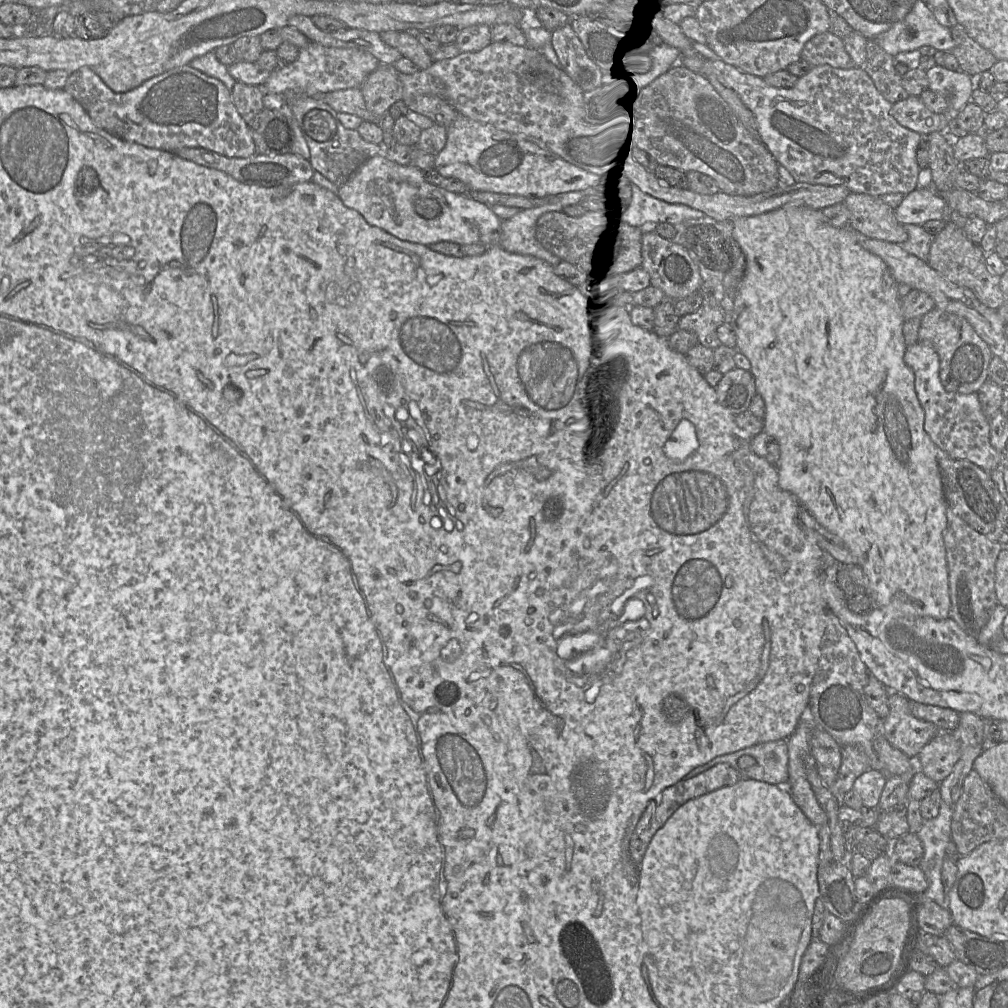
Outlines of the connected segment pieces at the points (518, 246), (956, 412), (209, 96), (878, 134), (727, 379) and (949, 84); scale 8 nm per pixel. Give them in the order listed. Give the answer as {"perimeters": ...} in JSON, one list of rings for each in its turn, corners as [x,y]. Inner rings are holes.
{"perimeters":[[[[561,202],[540,208],[535,206],[522,209],[513,217],[503,220],[499,245],[510,253],[534,256],[553,267],[556,266],[561,259],[544,249],[538,242],[535,235],[536,222],[544,213],[562,211],[565,206],[567,205]]],[[[919,341],[907,347],[904,362],[915,374],[915,391],[925,412],[925,431],[942,454],[954,459],[968,460],[988,473],[1000,468],[1003,453],[991,445],[990,419],[982,411],[978,393],[947,392],[940,380],[939,356],[927,342]]],[[[190,64],[154,76],[123,93],[114,92],[90,67],[84,66],[69,75],[63,90],[81,105],[97,127],[127,142],[173,153],[181,148],[205,148],[227,157],[241,158],[256,153],[249,127],[234,105],[231,91],[217,78]]],[[[702,55],[681,57],[681,66],[703,77],[715,74],[722,85],[738,94],[755,117],[761,142],[784,171],[784,177],[792,183],[844,185],[851,193],[876,197],[891,193],[906,195],[923,183],[924,171],[916,160],[922,135],[895,120],[891,115],[893,104],[882,96],[862,67],[842,69],[827,64],[815,66],[799,77],[793,87],[776,88],[768,85],[764,78],[748,74],[721,59],[709,60]]],[[[739,367],[724,374],[715,389],[718,401],[735,416],[749,410],[757,394],[753,375]]],[[[938,64],[927,73],[928,88],[944,97],[950,115],[957,114],[971,101],[975,79],[964,71],[952,71]]]]}

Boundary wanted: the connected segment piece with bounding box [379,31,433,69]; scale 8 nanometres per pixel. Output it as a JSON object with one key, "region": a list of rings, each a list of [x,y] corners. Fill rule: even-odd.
{"region":[[[406,31],[379,32],[382,41],[397,49],[402,56],[410,59],[419,69],[426,69],[433,63],[431,55],[418,42],[416,35]]]}

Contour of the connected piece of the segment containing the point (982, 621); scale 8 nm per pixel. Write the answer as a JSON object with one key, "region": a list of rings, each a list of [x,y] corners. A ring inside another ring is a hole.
{"region":[[[947,507],[947,527],[944,531],[949,588],[950,618],[968,635],[977,638],[989,621],[991,611],[998,605],[995,591],[996,561],[1004,545],[977,532]]]}

